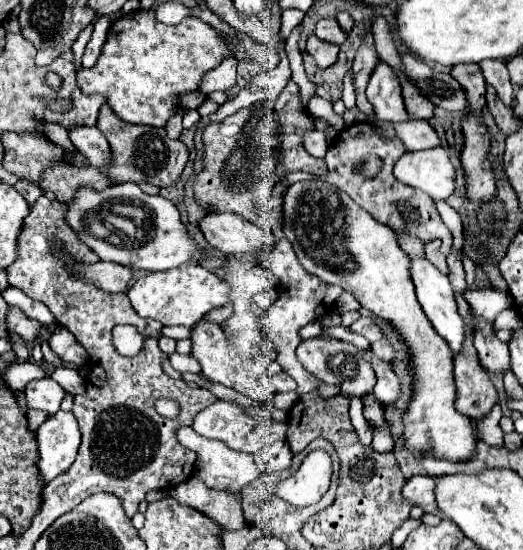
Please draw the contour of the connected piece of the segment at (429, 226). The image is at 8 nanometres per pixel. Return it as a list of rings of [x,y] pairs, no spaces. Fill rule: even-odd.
[[[368,121],[364,123],[354,123],[352,127],[346,127],[340,133],[340,141],[334,141],[328,151],[326,151],[326,165],[328,165],[328,173],[322,177],[324,181],[336,185],[338,189],[342,189],[344,193],[348,193],[362,209],[366,209],[376,221],[392,227],[392,229],[404,229],[416,237],[420,237],[422,241],[430,241],[430,239],[440,239],[442,241],[442,251],[444,255],[450,253],[452,247],[452,235],[448,231],[448,227],[442,223],[438,211],[436,211],[436,203],[432,197],[428,197],[426,193],[420,193],[418,189],[412,189],[404,183],[400,183],[394,175],[392,175],[392,167],[398,161],[398,157],[406,153],[406,147],[400,139],[388,139],[384,137],[376,125],[370,125]],[[366,155],[378,155],[382,159],[382,169],[378,171],[376,177],[364,177],[360,173],[362,163],[366,159]]]

